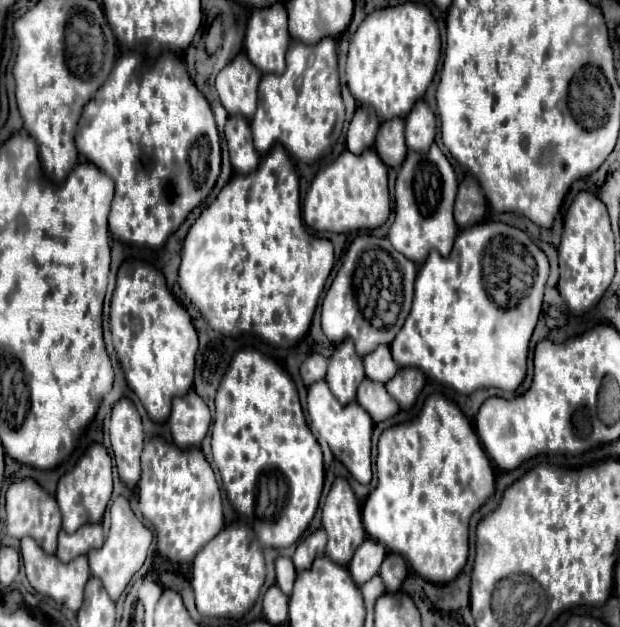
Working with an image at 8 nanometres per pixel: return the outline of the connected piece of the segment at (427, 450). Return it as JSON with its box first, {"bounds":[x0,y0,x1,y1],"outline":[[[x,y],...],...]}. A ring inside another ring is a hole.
{"bounds":[362,394,494,584],"outline":[[[440,394],[426,400],[420,416],[412,422],[392,426],[378,440],[376,460],[378,486],[366,498],[362,522],[366,534],[384,544],[388,552],[402,554],[414,572],[434,584],[452,582],[468,560],[470,516],[494,494],[494,468],[462,410]]]}

